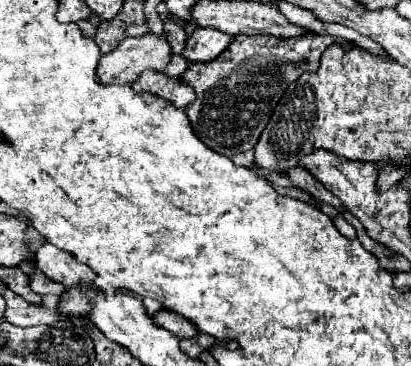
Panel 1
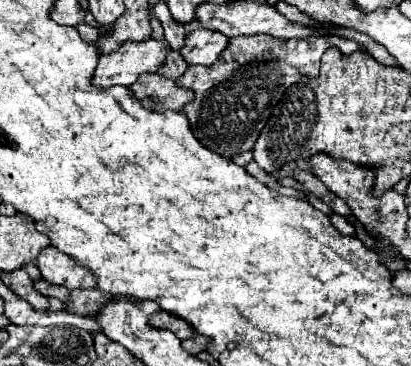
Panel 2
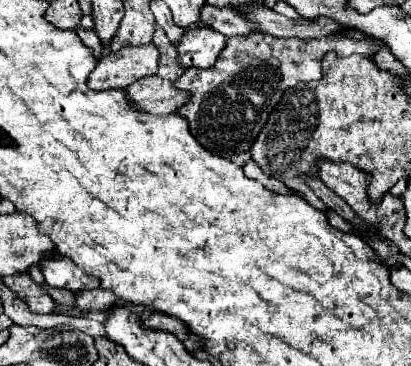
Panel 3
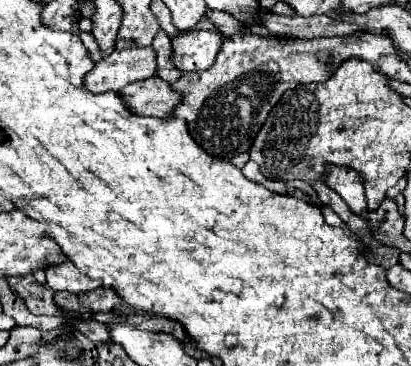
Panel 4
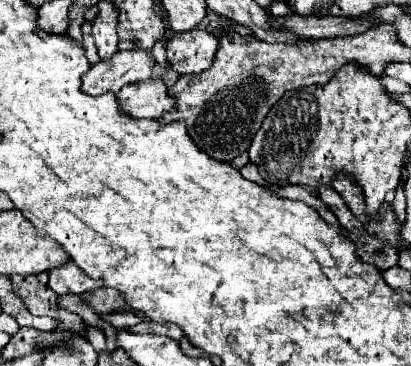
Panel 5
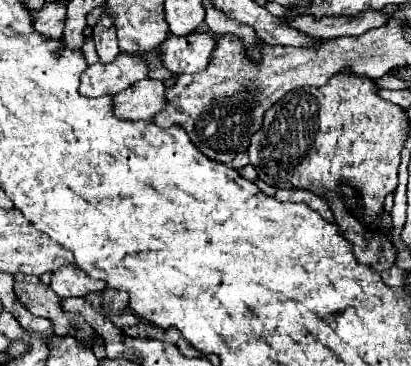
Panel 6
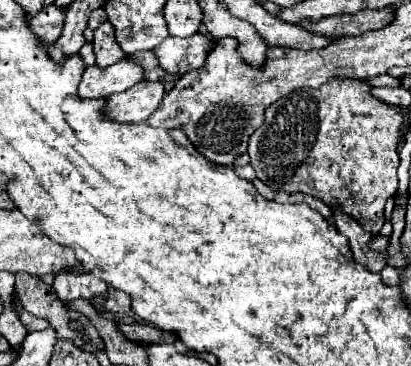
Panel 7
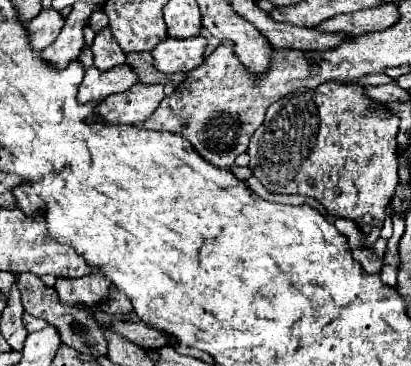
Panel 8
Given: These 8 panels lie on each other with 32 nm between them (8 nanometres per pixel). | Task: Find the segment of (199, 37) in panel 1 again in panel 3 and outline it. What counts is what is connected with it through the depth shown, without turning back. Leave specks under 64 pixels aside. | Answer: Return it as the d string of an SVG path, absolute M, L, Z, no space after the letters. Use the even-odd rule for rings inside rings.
M190 28L182 34L178 50L178 64L182 68L210 68L220 50L224 48L224 36L210 28Z

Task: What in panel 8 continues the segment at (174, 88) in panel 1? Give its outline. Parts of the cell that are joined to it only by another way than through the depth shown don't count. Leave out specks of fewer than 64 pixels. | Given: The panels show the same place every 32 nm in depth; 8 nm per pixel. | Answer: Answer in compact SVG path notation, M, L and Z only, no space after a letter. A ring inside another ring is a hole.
M134 84L128 92L104 98L90 118L102 124L134 124L140 126L158 108L164 98L162 86Z

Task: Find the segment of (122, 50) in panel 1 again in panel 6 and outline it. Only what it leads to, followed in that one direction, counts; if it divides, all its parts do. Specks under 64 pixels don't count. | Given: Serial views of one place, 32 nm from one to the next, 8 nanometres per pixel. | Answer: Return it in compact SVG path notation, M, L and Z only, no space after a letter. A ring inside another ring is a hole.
M122 52L112 64L88 66L82 74L80 94L88 98L98 98L104 94L118 94L130 84L148 78L146 62L136 54Z

